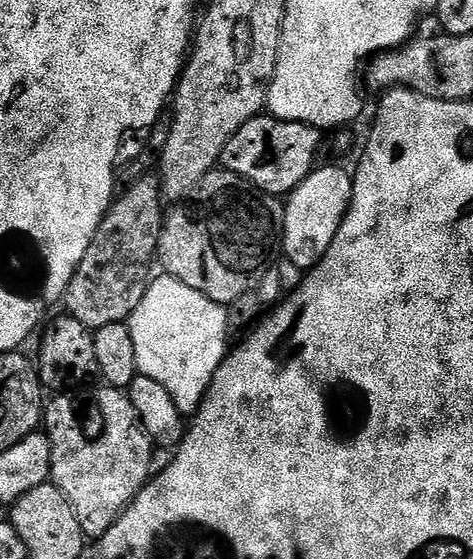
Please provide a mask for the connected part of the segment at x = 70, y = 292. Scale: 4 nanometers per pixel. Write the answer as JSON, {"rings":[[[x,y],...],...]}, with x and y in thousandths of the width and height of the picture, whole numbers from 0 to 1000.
{"rings":[[[309,315],[277,329],[260,345],[237,360],[235,374],[214,394],[171,472],[154,487],[154,501],[137,528],[140,560],[167,572],[195,594],[222,587],[222,580],[247,580],[275,571],[290,544],[298,544],[321,503],[319,474],[326,478],[332,469],[336,424],[349,395],[349,356],[336,327],[326,317]]]}

